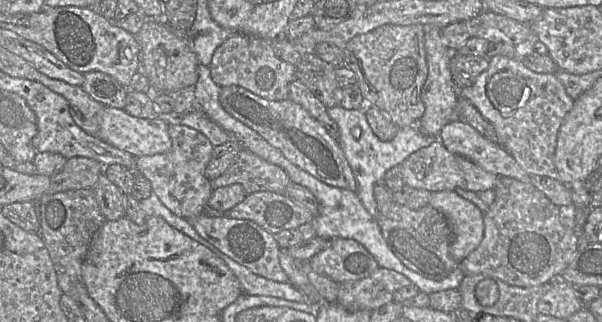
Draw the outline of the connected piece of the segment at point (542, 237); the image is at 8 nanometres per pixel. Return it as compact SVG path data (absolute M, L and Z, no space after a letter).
M498 176L495 198L484 214L482 241L459 268L467 275L490 274L520 287L540 285L559 278L578 249L578 237L560 222L564 210L553 204L529 181Z

